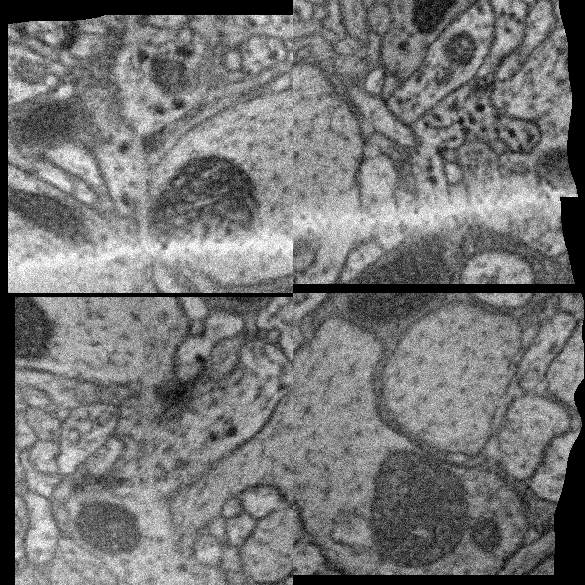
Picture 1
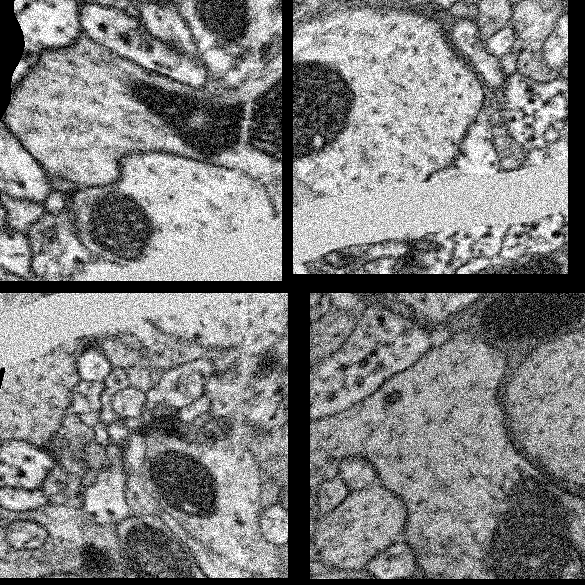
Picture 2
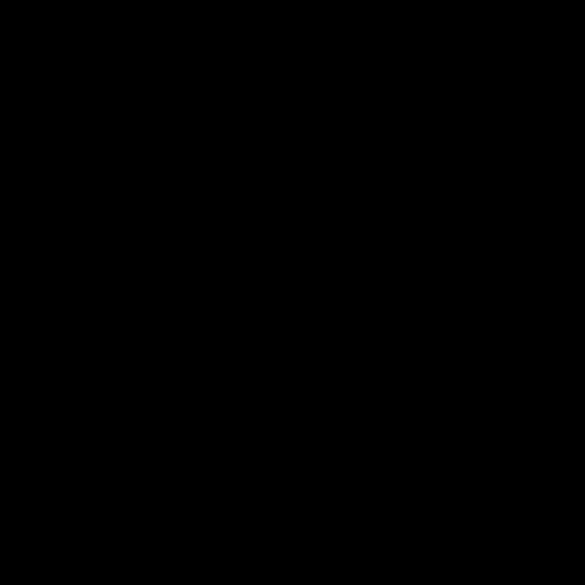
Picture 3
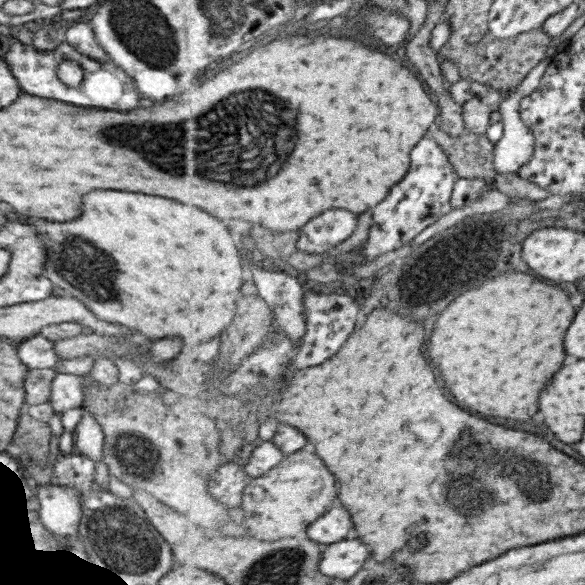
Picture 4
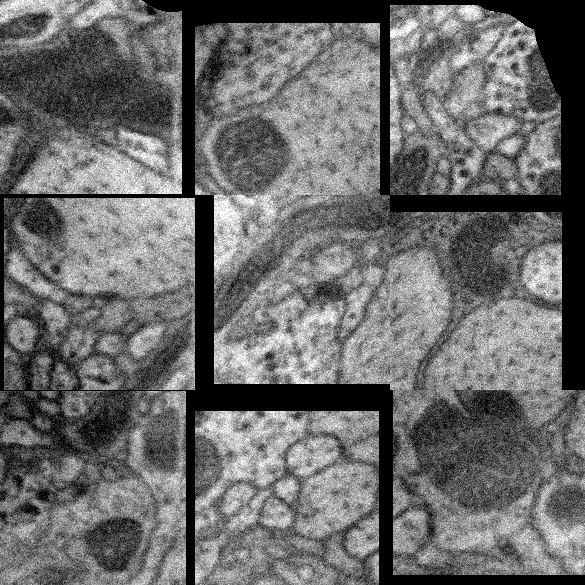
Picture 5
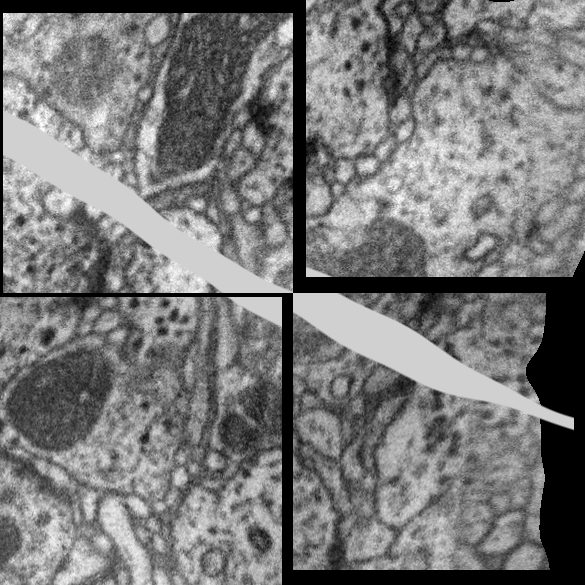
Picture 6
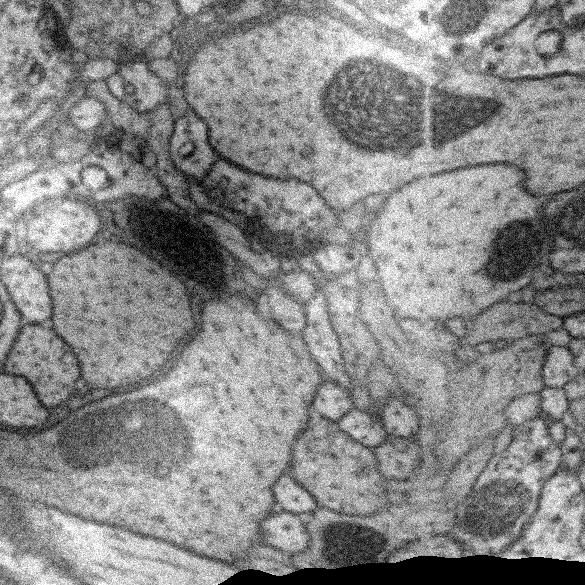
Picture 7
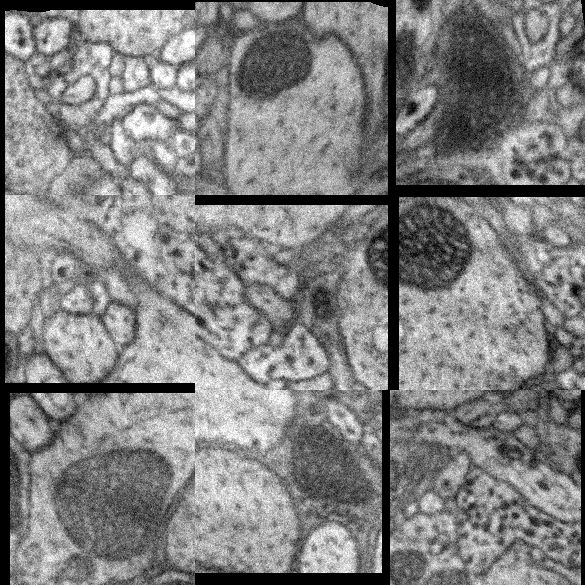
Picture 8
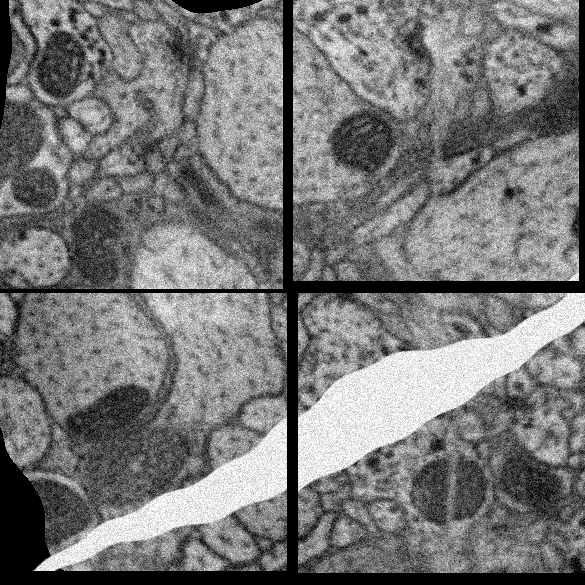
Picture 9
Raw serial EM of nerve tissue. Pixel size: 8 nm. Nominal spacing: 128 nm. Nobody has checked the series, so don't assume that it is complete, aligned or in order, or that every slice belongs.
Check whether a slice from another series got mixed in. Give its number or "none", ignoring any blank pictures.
6

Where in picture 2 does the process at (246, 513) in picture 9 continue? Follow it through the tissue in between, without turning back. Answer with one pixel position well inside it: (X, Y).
(350, 537)

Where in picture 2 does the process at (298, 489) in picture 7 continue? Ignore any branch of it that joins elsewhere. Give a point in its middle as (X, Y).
(396, 563)

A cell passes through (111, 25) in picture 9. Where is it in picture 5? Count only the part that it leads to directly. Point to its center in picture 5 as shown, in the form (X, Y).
(466, 89)

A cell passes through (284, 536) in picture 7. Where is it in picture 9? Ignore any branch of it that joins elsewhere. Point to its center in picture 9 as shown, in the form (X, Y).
(201, 565)

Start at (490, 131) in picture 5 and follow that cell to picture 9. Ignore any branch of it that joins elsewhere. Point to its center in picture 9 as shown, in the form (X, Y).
(96, 117)

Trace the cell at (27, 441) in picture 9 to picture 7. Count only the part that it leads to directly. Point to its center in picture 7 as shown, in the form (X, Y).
(38, 355)

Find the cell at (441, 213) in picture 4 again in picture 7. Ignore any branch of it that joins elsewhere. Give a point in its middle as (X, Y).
(190, 155)

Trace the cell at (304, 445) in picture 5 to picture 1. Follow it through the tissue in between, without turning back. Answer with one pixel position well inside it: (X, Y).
(259, 502)

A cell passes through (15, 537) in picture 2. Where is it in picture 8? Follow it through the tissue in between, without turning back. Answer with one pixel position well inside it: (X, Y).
(14, 31)

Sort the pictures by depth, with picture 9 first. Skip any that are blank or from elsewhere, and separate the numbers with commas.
9, 5, 8, 1, 2, 4, 7

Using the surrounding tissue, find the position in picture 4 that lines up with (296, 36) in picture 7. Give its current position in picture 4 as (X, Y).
(321, 66)

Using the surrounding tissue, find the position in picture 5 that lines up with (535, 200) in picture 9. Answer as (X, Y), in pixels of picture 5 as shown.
(73, 184)

